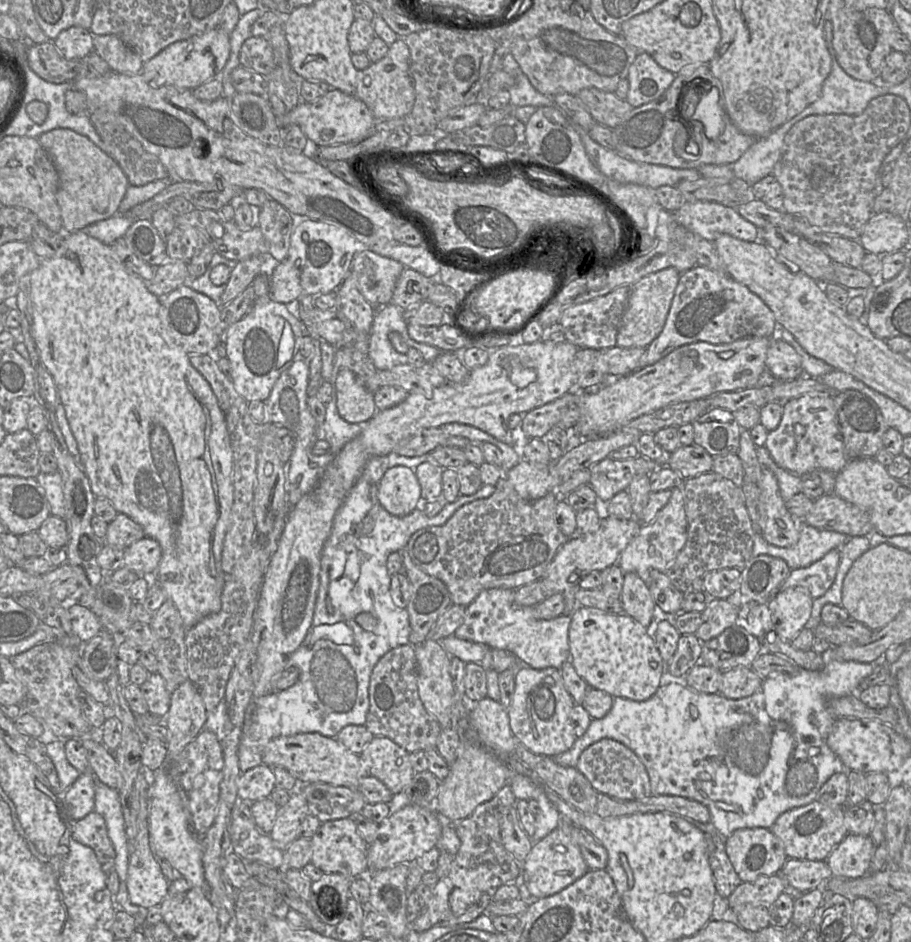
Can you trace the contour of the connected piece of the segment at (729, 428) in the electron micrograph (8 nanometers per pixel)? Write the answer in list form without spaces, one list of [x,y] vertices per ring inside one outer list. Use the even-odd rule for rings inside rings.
[[[711,408],[692,424],[693,444],[704,448],[712,457],[737,454],[742,428],[736,422],[733,412]]]

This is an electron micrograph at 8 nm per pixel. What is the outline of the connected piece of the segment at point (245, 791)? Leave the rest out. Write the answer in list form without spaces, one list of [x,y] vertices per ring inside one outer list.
[[[265,764],[241,773],[237,780],[238,799],[245,803],[269,798],[274,789],[273,769]]]

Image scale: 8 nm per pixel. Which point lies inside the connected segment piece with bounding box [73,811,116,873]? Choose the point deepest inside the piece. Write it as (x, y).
(91, 830)

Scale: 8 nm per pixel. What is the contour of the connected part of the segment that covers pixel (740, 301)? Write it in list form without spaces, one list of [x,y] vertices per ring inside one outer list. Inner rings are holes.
[[[701,265],[682,272],[675,288],[669,312],[661,333],[645,348],[639,368],[650,366],[668,355],[674,349],[698,341],[711,344],[726,344],[745,337],[772,337],[776,329],[776,319],[767,304],[745,285],[727,274],[719,274]]]

